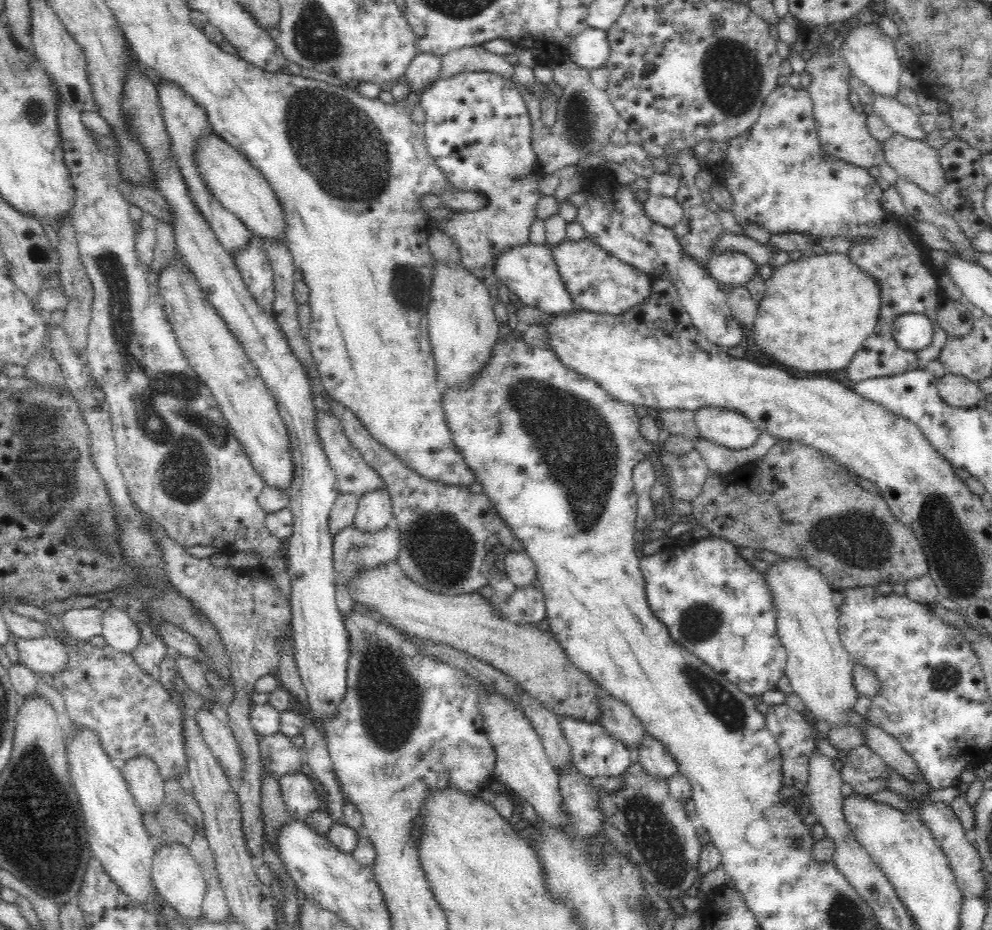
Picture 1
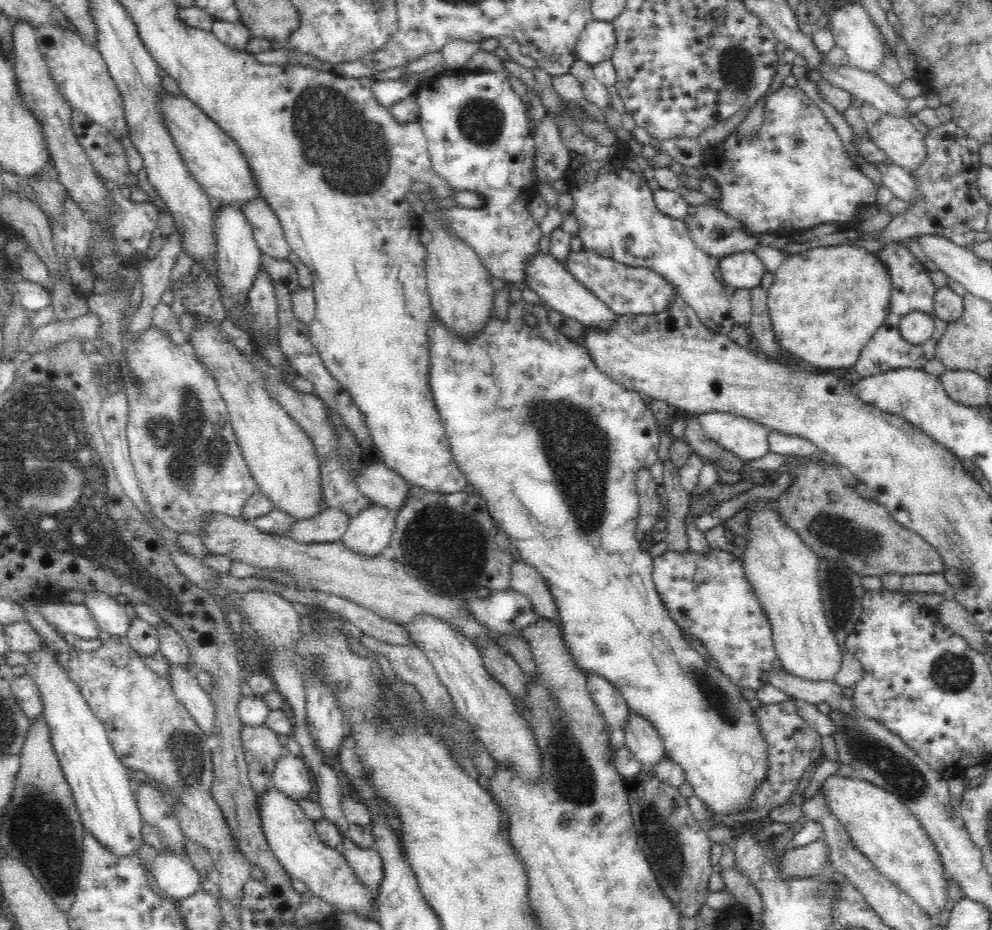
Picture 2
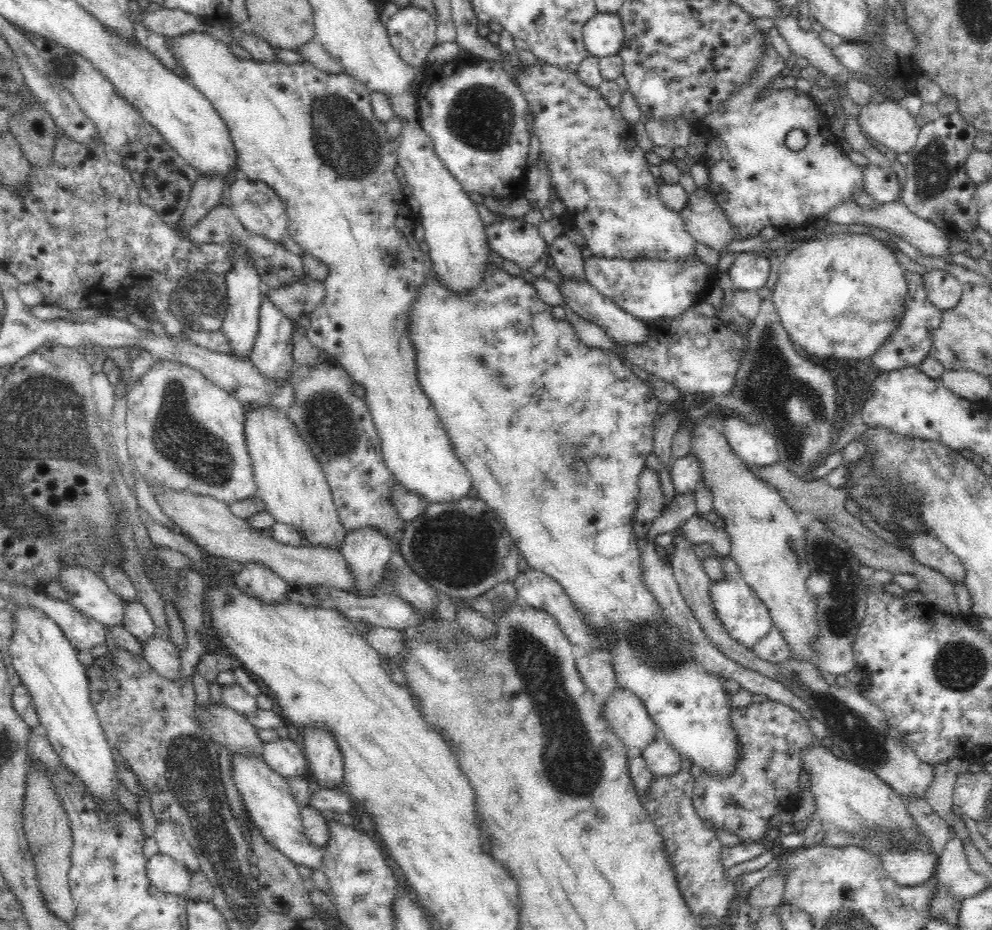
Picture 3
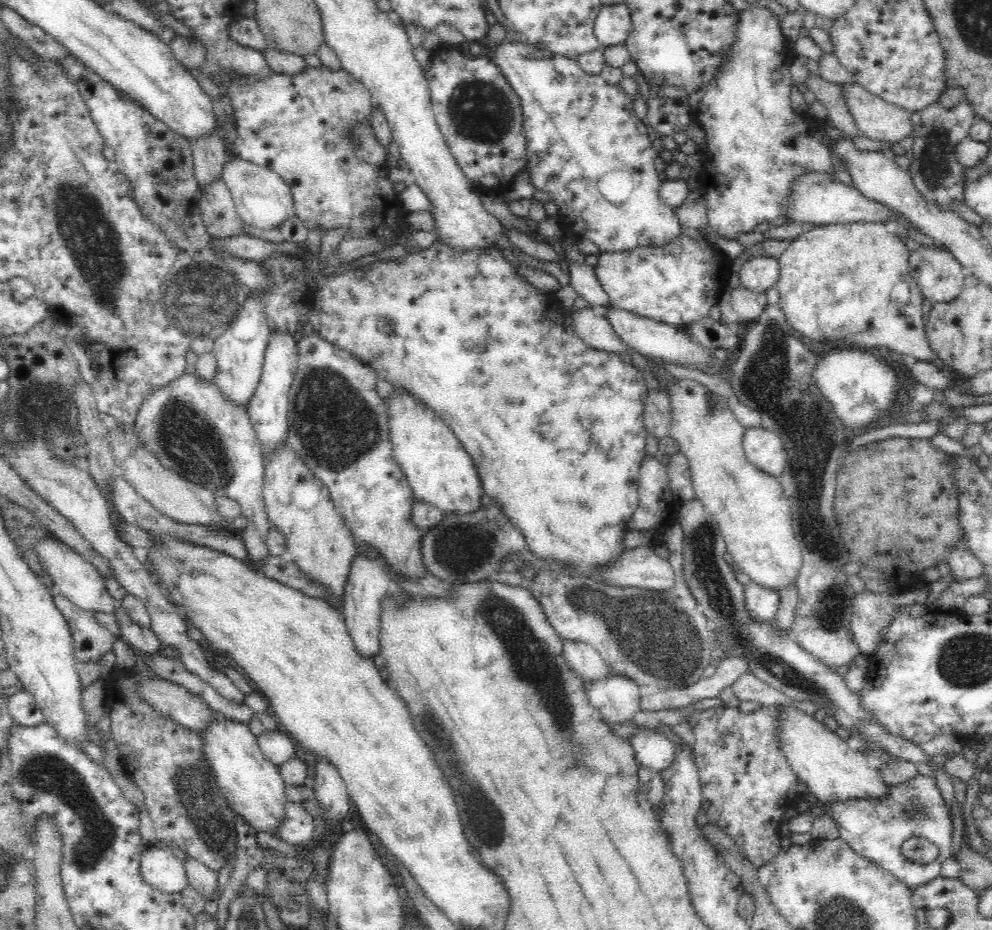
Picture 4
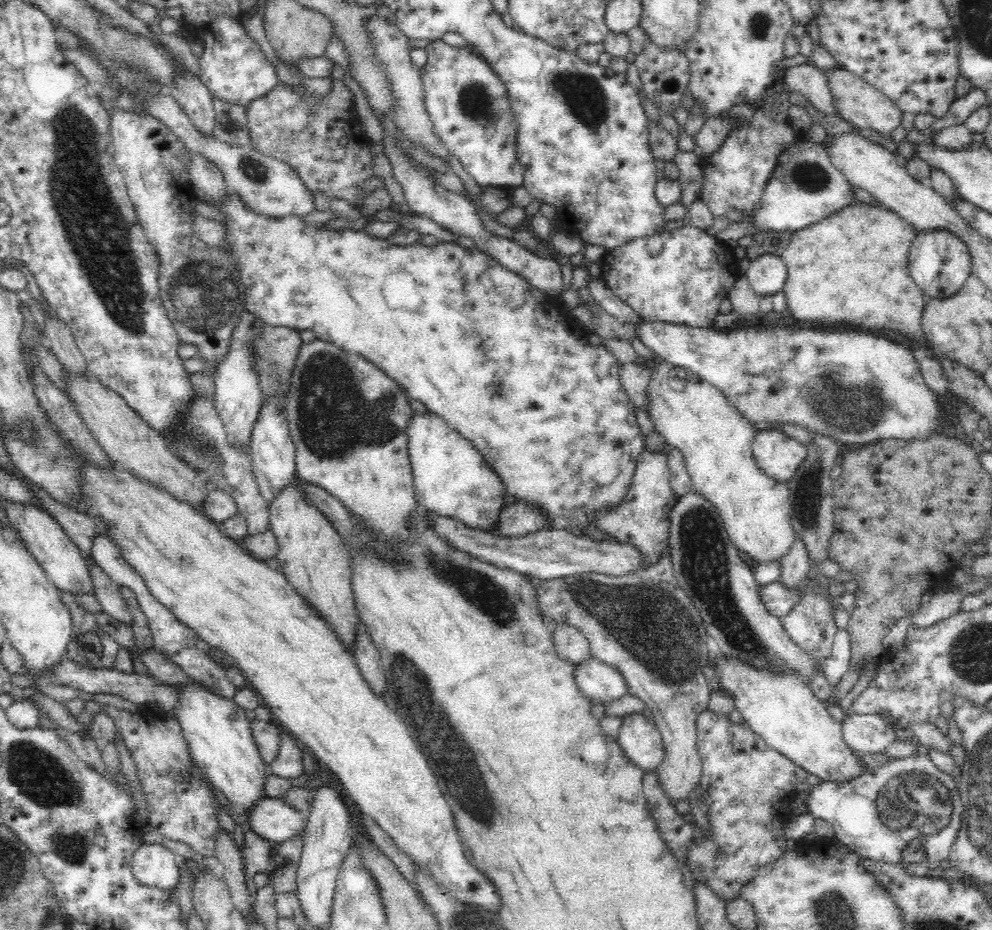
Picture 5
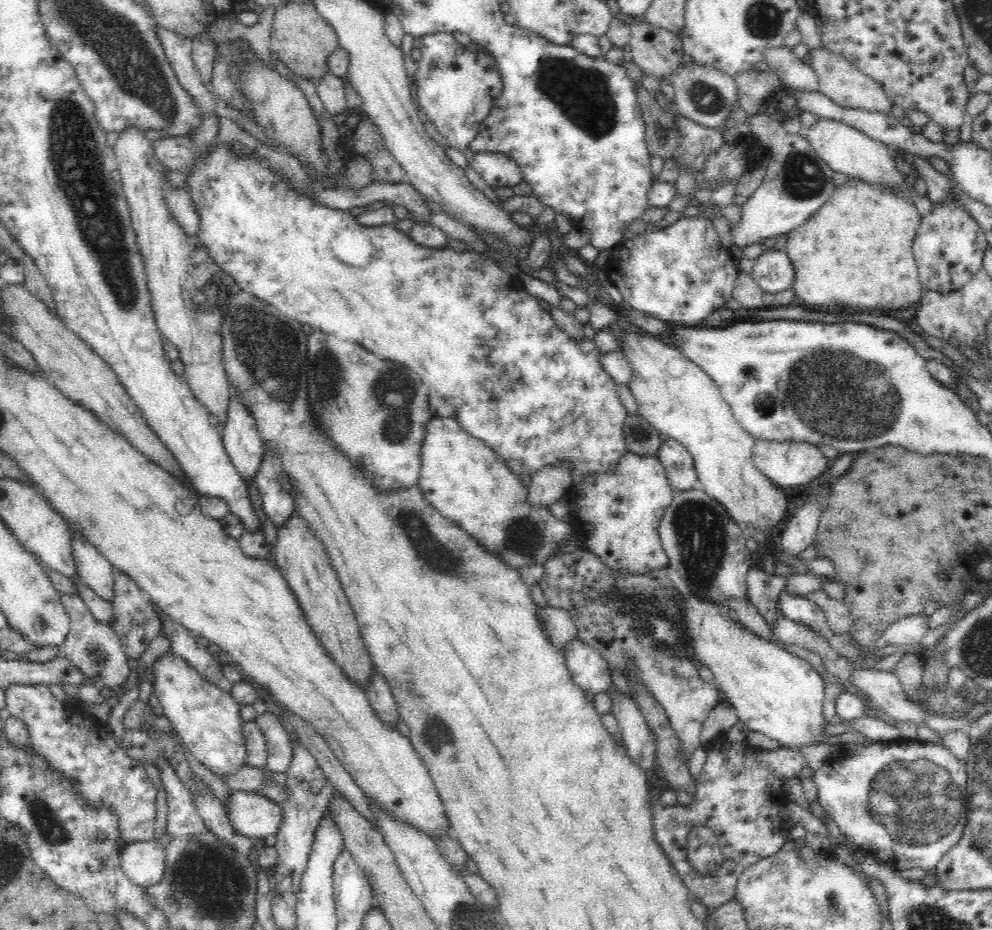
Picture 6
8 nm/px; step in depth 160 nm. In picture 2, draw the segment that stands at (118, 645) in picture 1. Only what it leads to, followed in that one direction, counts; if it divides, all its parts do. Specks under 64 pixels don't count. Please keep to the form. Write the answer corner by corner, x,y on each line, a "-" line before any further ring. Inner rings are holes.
100,591
81,595
81,602
88,608
102,632
117,638
124,638
130,630
132,612
117,599

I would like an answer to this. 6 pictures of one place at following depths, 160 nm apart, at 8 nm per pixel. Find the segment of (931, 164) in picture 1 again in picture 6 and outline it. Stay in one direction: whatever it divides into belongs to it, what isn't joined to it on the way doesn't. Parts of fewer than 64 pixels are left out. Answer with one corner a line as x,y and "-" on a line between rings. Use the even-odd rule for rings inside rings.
822,46
808,52
807,61
818,75
819,91
832,99
834,104
852,109
862,109
870,112
888,114
893,107
893,101
888,98
886,91
879,82
872,77
862,74
851,62
848,62
842,55

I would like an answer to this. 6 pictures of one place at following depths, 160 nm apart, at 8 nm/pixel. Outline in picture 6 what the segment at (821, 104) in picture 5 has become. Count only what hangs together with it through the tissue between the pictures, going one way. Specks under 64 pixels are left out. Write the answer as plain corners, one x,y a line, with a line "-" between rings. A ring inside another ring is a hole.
776,47
764,53
764,61
781,80
783,87
798,91
819,91
818,75
807,60
798,59
789,47

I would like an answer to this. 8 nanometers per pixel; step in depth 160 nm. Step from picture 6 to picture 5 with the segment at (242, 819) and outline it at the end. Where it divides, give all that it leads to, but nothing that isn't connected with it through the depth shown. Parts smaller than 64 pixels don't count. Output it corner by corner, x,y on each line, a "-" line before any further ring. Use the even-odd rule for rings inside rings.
264,797
248,812
249,828
275,844
302,836
306,815
283,798

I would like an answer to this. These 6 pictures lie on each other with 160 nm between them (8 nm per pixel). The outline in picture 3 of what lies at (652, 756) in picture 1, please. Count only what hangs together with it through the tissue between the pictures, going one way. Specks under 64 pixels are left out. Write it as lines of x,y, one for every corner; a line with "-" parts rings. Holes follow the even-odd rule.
616,687
608,699
608,702
602,705
603,717
609,722
609,726
627,750
638,749
644,752
644,750
659,737
655,722
647,713
642,700
634,695
634,693

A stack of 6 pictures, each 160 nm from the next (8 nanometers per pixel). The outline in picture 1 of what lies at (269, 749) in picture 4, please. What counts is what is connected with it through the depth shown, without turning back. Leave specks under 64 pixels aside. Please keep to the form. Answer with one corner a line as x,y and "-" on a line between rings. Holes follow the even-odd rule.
294,773
279,779
290,819
305,821
310,813
320,811
320,797
312,785
312,778
304,773

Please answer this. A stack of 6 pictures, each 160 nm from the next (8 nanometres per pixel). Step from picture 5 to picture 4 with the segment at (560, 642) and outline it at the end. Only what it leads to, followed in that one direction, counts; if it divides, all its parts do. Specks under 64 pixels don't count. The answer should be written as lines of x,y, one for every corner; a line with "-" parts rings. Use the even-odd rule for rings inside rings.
564,641
564,658
570,669
585,682
598,682
610,678
612,669
590,644

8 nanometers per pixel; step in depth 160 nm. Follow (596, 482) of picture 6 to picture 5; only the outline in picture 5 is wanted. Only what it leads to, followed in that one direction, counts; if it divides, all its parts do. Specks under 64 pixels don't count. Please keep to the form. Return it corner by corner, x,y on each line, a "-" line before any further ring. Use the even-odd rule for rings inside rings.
645,448
639,454
632,482
623,501
614,510
602,513
597,518
597,526
604,534
612,534
617,542
635,546
642,553
645,564
658,562
662,551
669,546
669,512
679,499
672,490
670,476
666,452

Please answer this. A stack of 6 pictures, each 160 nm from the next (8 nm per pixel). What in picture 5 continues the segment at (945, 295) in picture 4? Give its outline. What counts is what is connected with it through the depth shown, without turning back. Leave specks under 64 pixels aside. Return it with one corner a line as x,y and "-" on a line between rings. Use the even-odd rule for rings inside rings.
932,229
917,233
910,245
909,272
922,289
926,299
948,298
956,294
971,276
971,259
968,247
962,239
944,229

